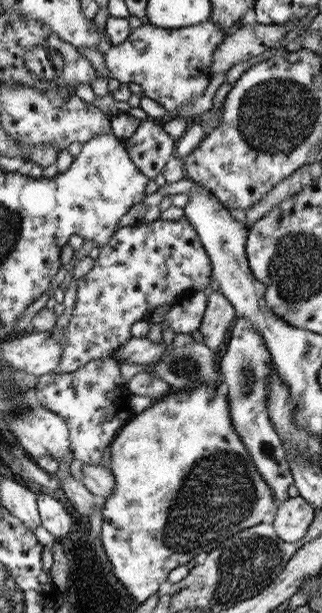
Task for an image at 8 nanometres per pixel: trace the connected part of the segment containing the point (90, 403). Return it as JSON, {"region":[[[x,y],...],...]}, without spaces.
{"region":[[[113,357],[85,363],[71,373],[61,373],[53,371],[50,374],[39,376],[35,379],[36,385],[32,394],[33,402],[39,406],[58,415],[67,426],[69,435],[69,450],[73,459],[79,459],[83,464],[99,464],[101,452],[108,447],[114,435],[120,430],[130,418],[130,411],[127,408],[127,397],[131,393],[127,392],[127,384],[119,374],[119,365]]]}

